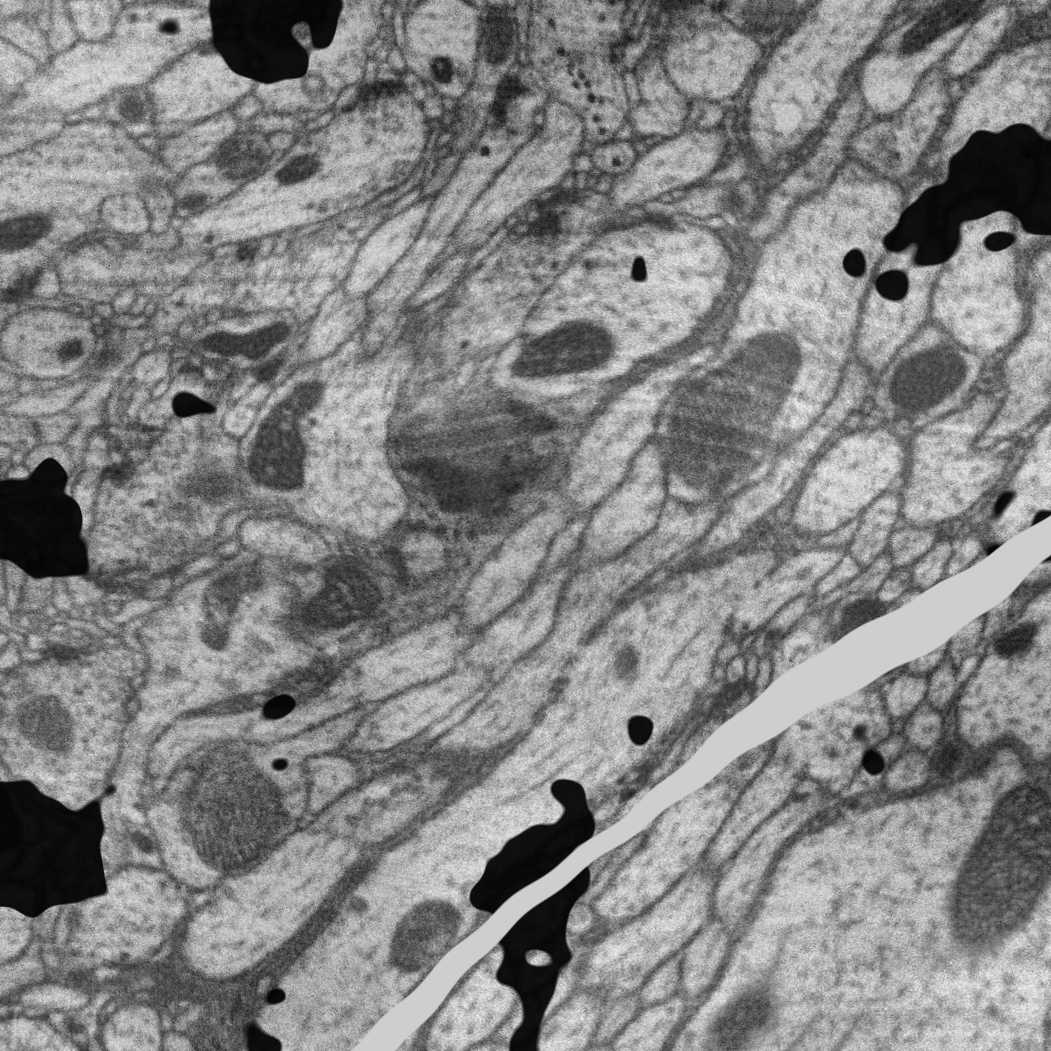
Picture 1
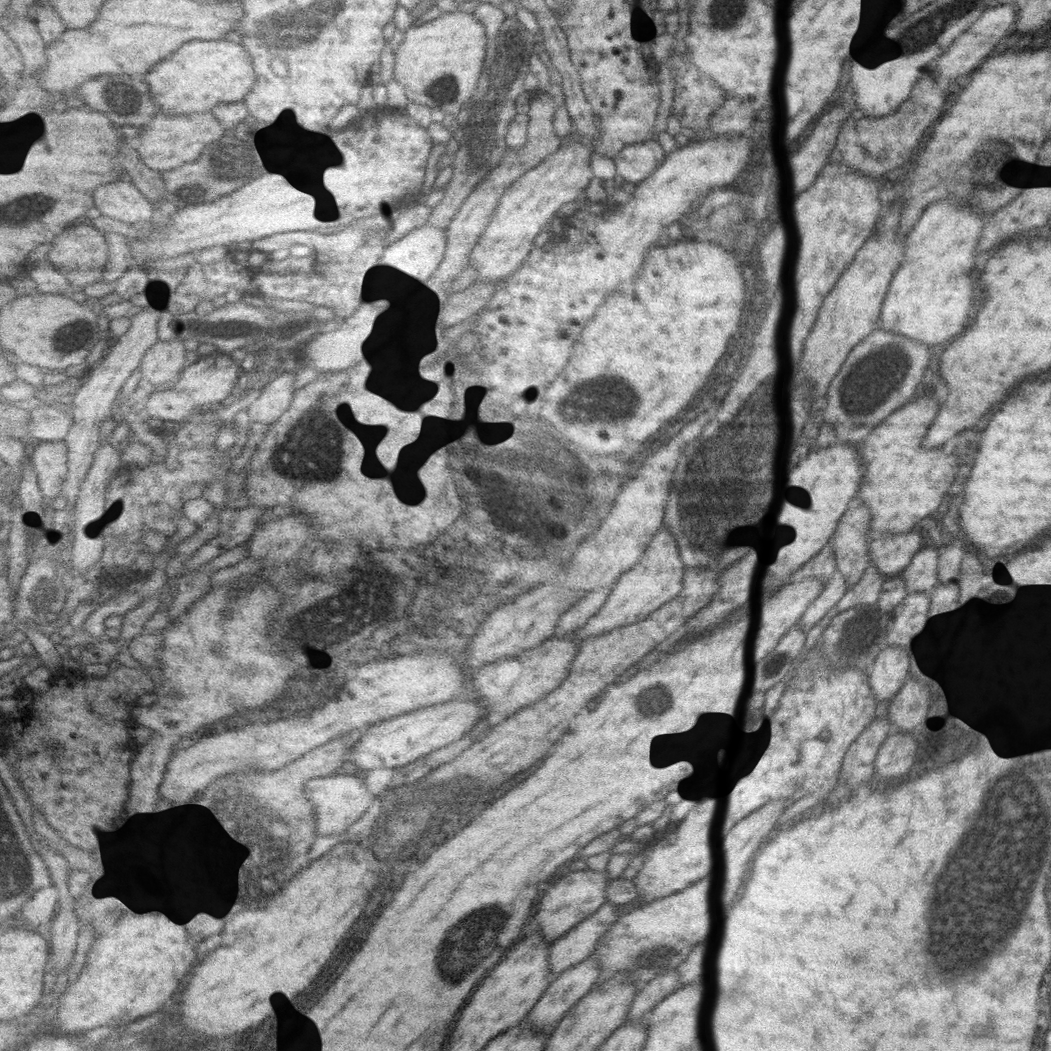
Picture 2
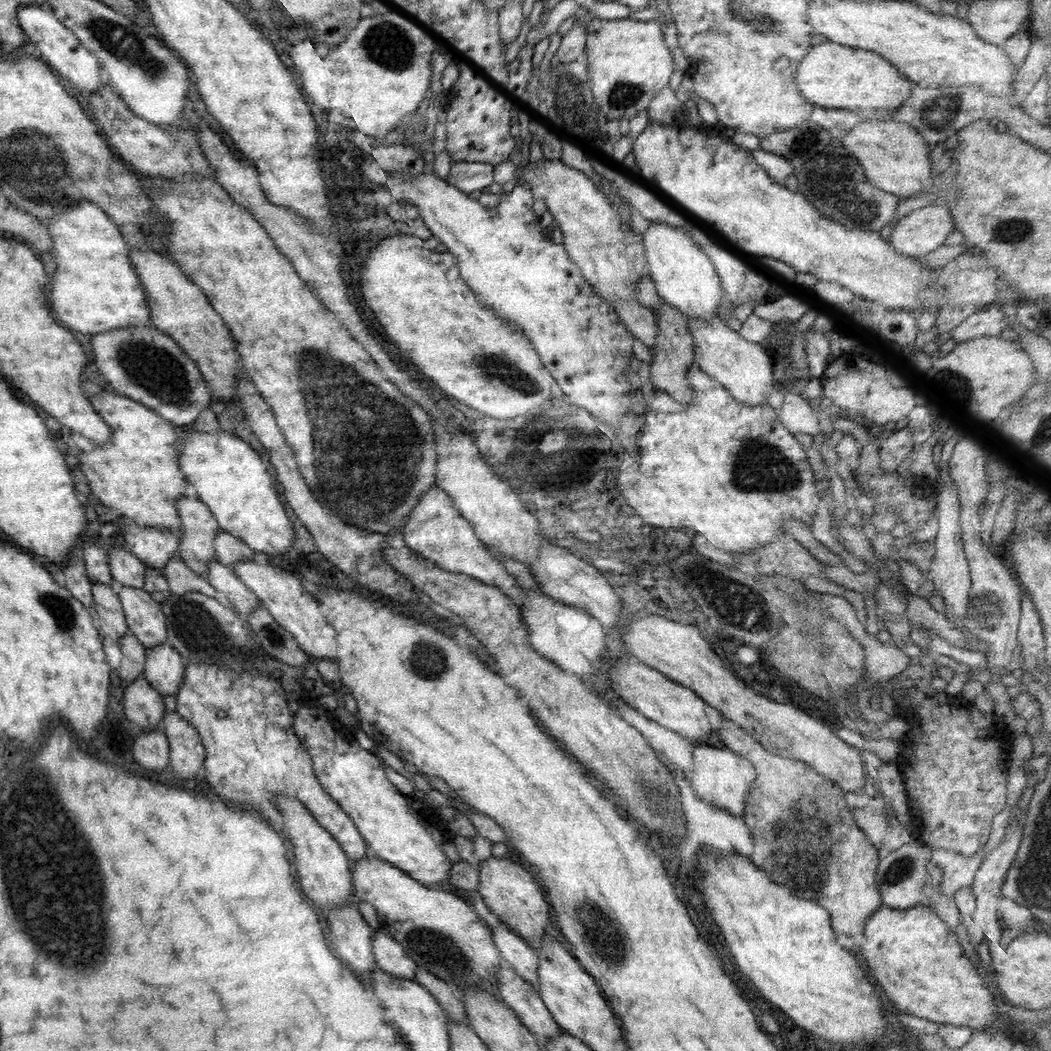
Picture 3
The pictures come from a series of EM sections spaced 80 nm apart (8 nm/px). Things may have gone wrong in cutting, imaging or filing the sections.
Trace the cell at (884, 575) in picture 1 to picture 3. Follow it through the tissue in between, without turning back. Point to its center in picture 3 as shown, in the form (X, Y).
(179, 578)

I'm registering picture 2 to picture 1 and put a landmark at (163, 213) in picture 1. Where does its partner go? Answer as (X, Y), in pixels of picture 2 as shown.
(163, 203)

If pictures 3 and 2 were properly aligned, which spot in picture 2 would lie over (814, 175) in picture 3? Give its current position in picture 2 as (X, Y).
(239, 162)

